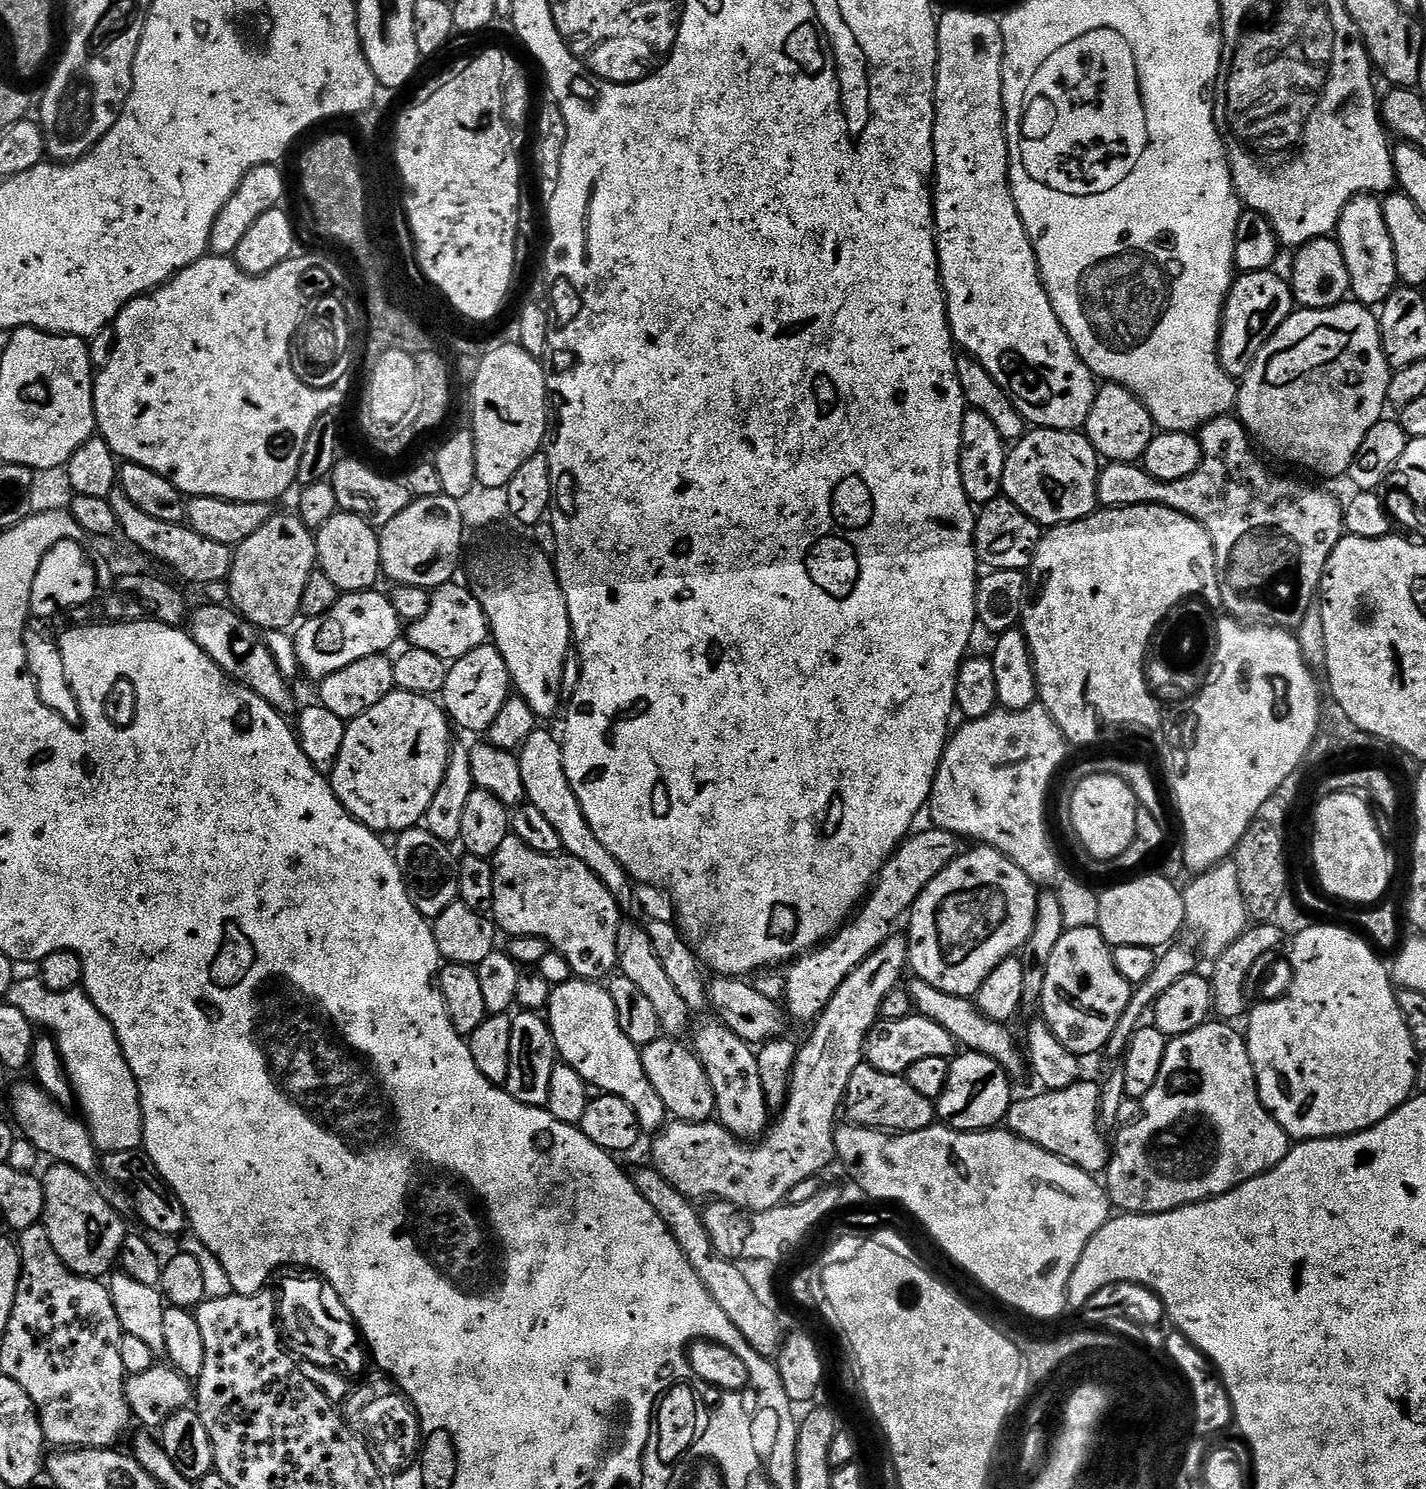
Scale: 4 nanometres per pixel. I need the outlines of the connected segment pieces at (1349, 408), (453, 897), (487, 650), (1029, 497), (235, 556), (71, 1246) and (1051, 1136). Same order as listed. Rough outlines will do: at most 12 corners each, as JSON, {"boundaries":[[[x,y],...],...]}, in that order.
{"boundaries":[[[1300,308],[1239,381],[1249,437],[1345,475],[1385,415],[1380,321]],[[423,826],[394,855],[425,918],[457,903],[457,857]],[[489,642],[451,661],[442,707],[457,729],[487,733],[513,688]],[[1083,431],[1011,445],[1003,495],[1045,529],[1098,508],[1101,457]],[[296,514],[235,545],[231,607],[260,630],[300,616],[316,537]],[[53,1163],[42,1223],[58,1258],[107,1277],[125,1217],[93,1177]],[[1100,1089],[1013,1099],[1007,1131],[1083,1172],[1103,1173],[1110,1140]]]}

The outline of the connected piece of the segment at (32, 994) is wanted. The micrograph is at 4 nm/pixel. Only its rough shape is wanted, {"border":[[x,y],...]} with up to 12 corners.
{"border":[[13,979],[6,1003],[49,1028],[101,1153],[144,1143],[140,1091],[83,987]]}

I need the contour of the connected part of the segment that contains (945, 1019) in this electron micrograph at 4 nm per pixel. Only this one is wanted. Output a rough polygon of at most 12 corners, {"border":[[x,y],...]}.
{"border":[[919,978],[913,1009],[938,1022],[961,1049],[994,1058],[1013,1081],[1025,1053],[1008,1024],[986,1018],[967,996]]}

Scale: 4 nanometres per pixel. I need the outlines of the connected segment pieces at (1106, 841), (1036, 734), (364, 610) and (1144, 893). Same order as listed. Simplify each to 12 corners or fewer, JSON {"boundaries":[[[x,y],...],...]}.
{"boundaries":[[[1110,774],[1078,782],[1068,816],[1092,860],[1134,842],[1134,790]],[[1037,702],[951,733],[931,823],[996,848],[1037,885],[1070,751]],[[380,590],[350,592],[294,632],[313,682],[402,636]],[[1140,876],[1099,893],[1113,949],[1163,949],[1185,924],[1183,891]]]}

